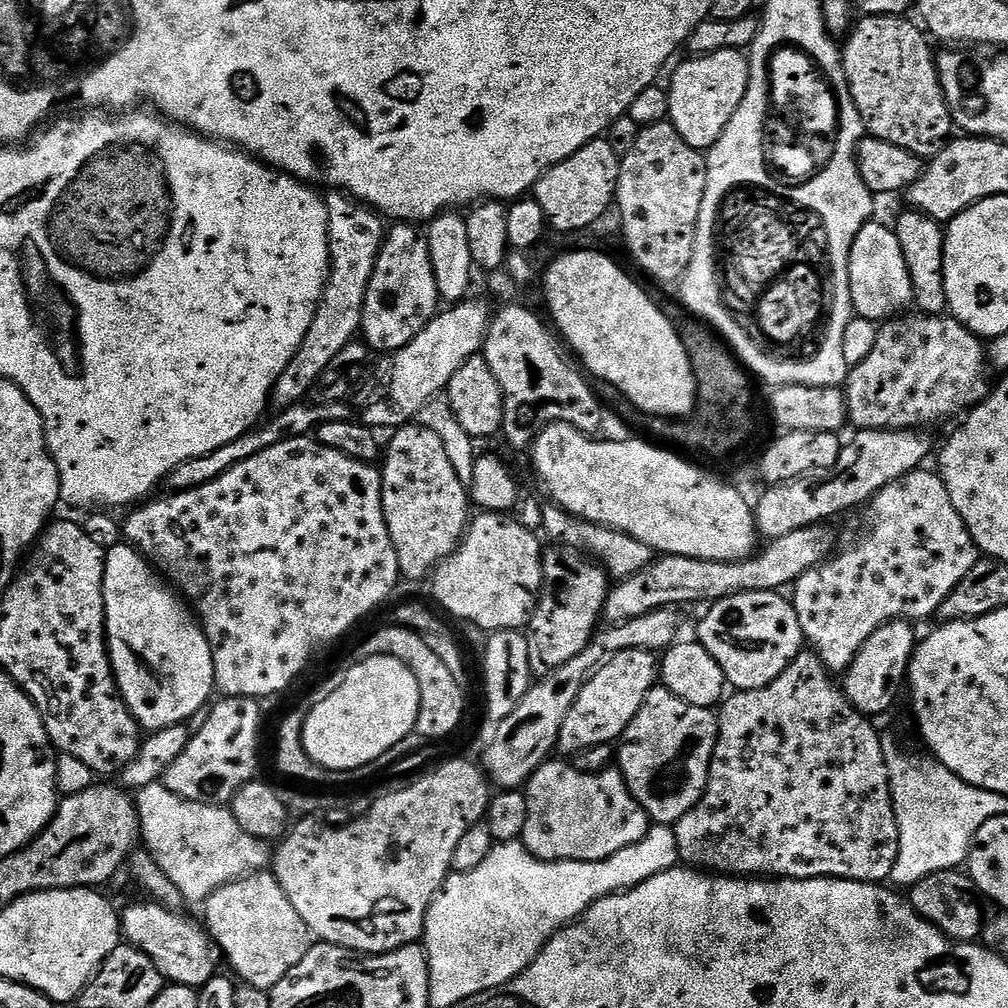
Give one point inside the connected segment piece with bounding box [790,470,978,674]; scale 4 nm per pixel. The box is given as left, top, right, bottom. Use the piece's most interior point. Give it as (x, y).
(917, 549)

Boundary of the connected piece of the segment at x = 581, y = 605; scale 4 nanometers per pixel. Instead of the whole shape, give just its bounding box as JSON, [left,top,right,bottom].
[526,546,610,678]

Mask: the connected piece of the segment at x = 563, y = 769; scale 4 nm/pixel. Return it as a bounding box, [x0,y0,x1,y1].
[522,762,649,860]

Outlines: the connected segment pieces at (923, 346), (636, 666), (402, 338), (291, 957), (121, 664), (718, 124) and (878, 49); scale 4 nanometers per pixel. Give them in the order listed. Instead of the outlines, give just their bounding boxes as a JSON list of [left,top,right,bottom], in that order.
[[842,314,989,432],[559,650,658,754],[360,222,442,354],[202,871,310,990],[103,542,215,732],[666,48,750,150],[842,15,953,158]]

